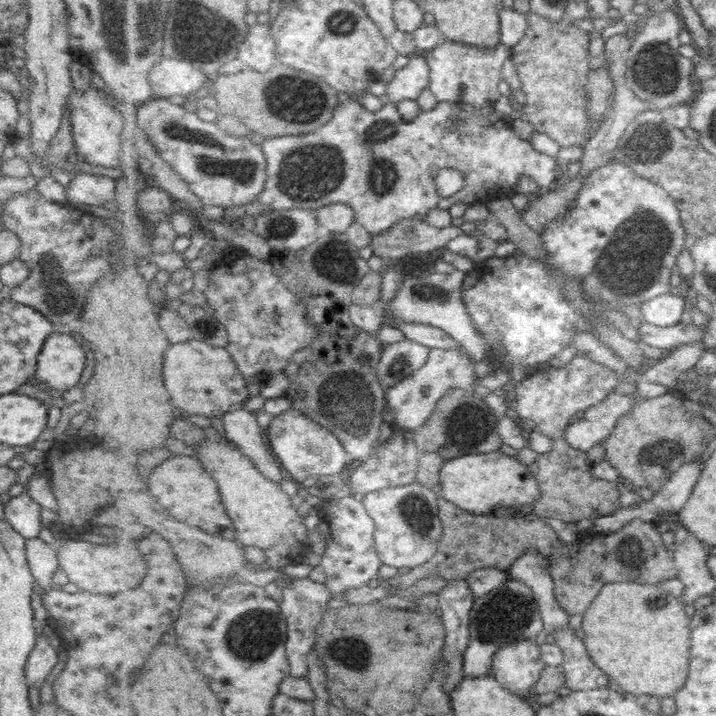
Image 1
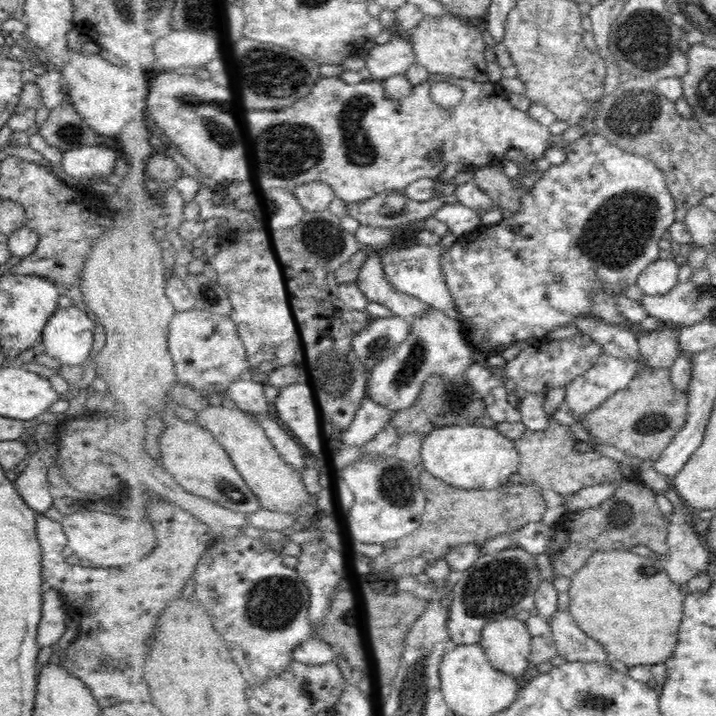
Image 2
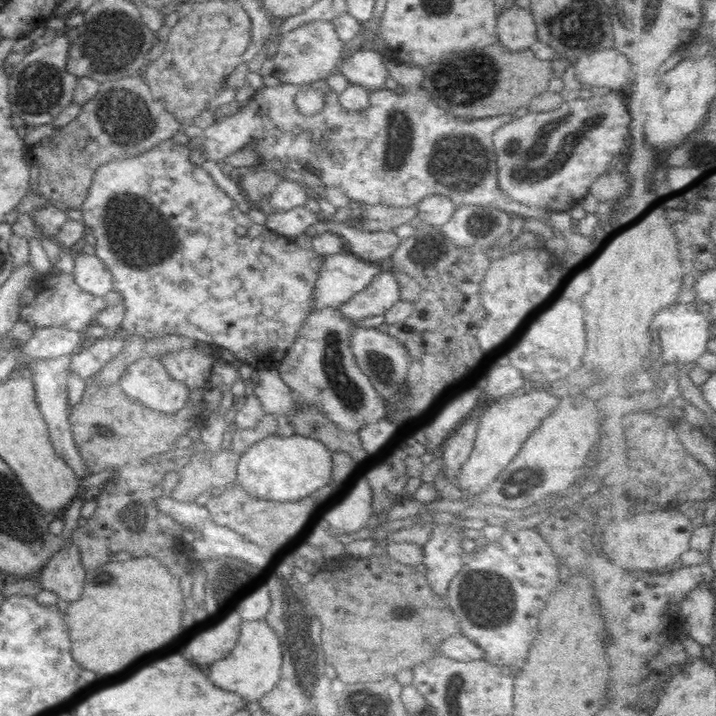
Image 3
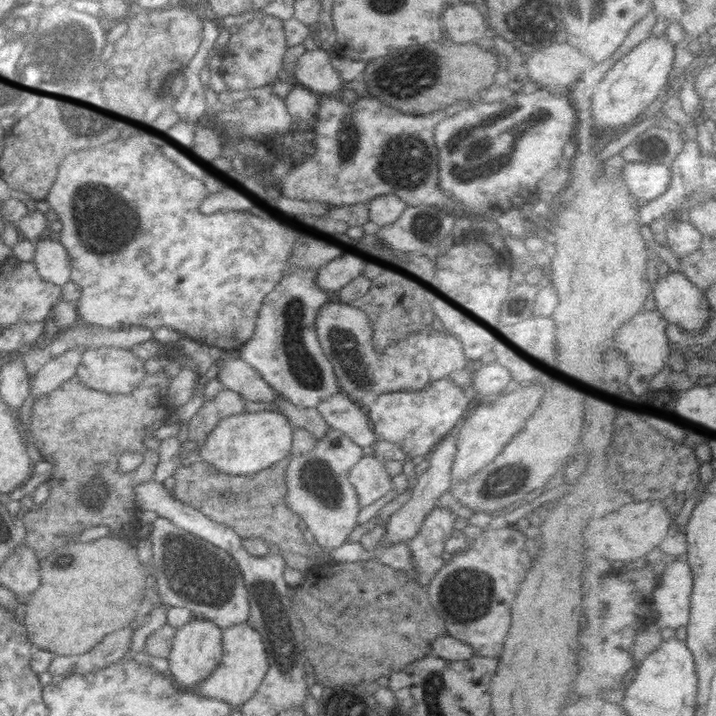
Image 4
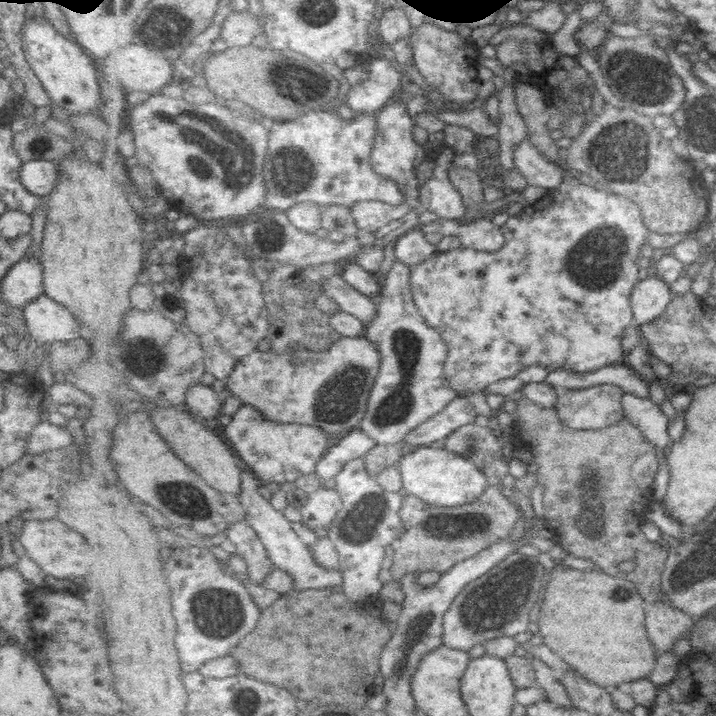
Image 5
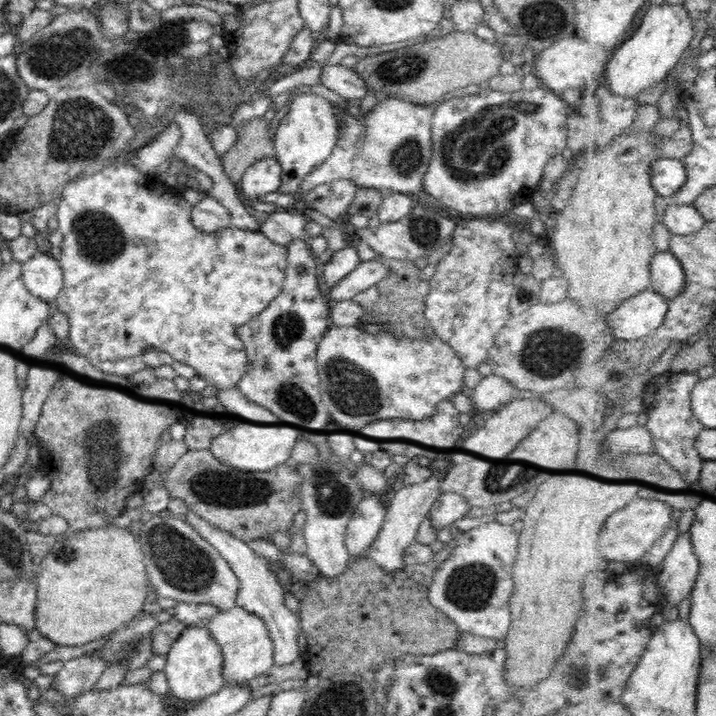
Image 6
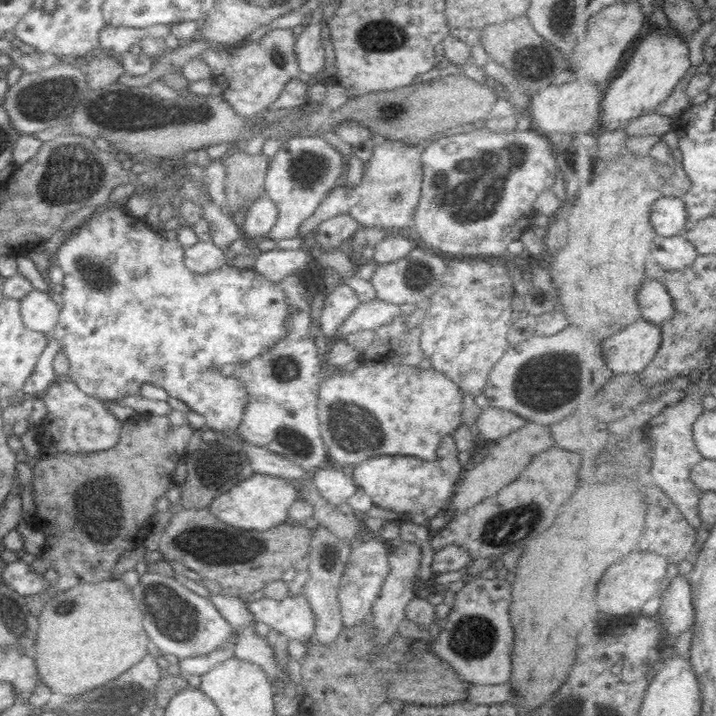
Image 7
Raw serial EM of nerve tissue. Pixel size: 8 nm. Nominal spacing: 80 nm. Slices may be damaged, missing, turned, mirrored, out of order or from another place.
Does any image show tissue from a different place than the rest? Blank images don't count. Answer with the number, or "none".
none

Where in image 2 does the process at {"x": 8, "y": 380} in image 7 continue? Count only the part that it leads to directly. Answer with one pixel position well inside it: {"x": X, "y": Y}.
{"x": 687, "y": 305}

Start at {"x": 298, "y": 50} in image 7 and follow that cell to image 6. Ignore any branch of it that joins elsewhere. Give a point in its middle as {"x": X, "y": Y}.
{"x": 313, "y": 4}

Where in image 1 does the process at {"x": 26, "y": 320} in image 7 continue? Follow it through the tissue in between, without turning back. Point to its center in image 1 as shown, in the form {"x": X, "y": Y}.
{"x": 668, "y": 310}

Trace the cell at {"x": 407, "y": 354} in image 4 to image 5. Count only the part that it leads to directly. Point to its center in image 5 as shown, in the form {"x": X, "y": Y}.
{"x": 331, "y": 390}

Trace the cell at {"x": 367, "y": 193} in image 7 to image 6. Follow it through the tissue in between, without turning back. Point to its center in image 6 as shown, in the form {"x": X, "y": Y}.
{"x": 388, "y": 149}

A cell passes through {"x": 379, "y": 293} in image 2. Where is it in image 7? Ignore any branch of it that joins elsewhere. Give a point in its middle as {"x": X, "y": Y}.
{"x": 367, "y": 316}

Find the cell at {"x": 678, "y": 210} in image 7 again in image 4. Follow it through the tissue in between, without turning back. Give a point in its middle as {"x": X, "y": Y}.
{"x": 648, "y": 181}

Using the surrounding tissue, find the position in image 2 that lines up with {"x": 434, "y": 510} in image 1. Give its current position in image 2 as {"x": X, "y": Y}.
{"x": 418, "y": 484}

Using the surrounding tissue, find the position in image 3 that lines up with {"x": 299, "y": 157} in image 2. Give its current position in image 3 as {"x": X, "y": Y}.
{"x": 448, "y": 166}

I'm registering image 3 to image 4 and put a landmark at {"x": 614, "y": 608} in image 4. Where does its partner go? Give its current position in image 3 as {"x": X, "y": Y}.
{"x": 641, "y": 619}

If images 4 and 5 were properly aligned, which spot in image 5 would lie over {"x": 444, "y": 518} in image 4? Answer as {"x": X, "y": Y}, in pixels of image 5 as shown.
{"x": 245, "y": 542}

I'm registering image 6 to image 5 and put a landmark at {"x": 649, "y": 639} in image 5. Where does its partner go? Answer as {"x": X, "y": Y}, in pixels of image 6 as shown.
{"x": 34, "y": 602}

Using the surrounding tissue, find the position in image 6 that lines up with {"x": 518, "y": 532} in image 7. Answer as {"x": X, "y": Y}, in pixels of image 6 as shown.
{"x": 524, "y": 477}

